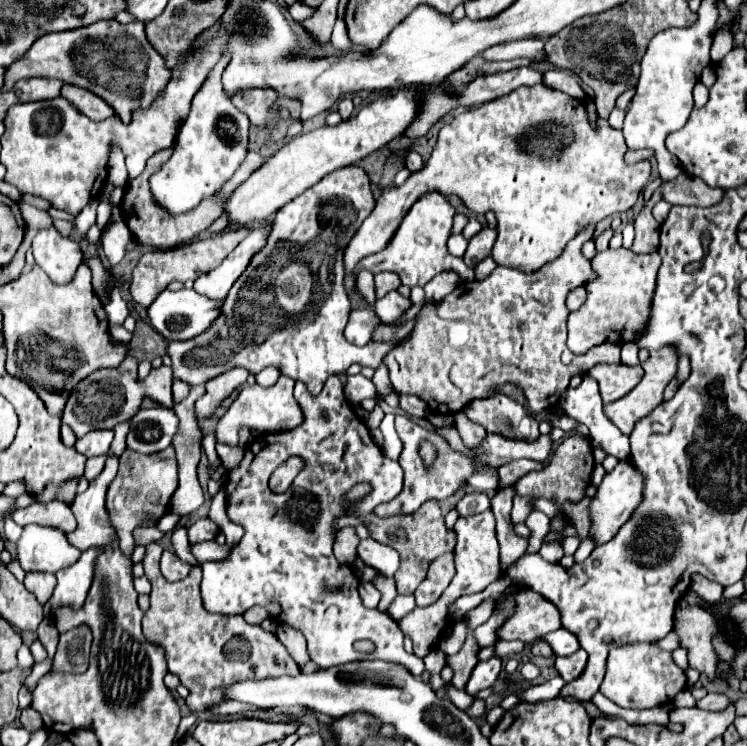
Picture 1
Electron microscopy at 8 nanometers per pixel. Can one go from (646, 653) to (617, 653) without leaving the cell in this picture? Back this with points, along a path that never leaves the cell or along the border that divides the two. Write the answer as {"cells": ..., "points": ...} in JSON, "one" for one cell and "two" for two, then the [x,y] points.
{"cells":"one","points":[[631,651]]}

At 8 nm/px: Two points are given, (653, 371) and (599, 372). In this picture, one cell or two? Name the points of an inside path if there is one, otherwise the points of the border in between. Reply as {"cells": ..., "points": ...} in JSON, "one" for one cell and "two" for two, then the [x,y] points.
{"cells":"two","points":[[603,405],[621,400],[640,384],[644,376],[641,364]]}

